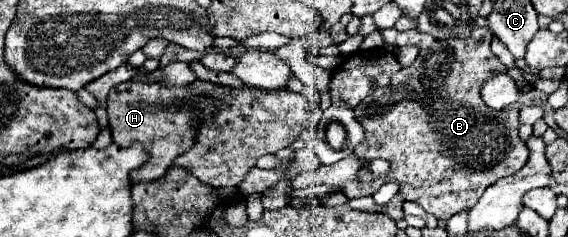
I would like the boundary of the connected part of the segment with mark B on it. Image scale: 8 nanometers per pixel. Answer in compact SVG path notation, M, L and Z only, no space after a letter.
M476 28L476 30L472 32L472 36L466 38L466 40L456 38L456 40L434 42L432 48L420 50L418 58L416 58L410 66L406 66L406 68L402 68L398 74L394 74L390 86L378 88L372 96L364 98L364 102L360 102L360 106L354 108L354 110L356 110L356 116L358 116L358 122L360 122L360 124L364 126L364 130L366 130L366 138L364 138L362 144L356 146L354 154L360 156L360 158L366 158L366 160L374 160L374 158L388 160L388 162L390 162L390 174L388 174L388 178L374 178L372 182L348 182L348 184L344 186L344 190L342 190L348 198L372 196L372 194L378 192L378 188L380 188L384 182L396 180L396 182L400 184L400 194L402 194L406 200L412 200L412 202L420 204L428 214L434 214L438 220L450 220L454 214L458 214L458 212L462 212L462 210L466 210L466 208L472 208L472 206L478 202L480 194L482 194L492 182L496 182L496 180L500 180L500 178L504 178L504 176L516 174L516 172L526 164L526 160L528 160L528 148L526 148L526 144L518 138L518 126L520 126L520 122L518 122L518 110L512 110L512 108L492 110L490 106L484 104L484 100L482 100L482 96L480 96L480 86L484 86L486 80L490 80L492 76L504 74L504 72L508 70L508 68L492 54L492 50L490 50L490 40L492 40L492 32L490 32L488 28Z

